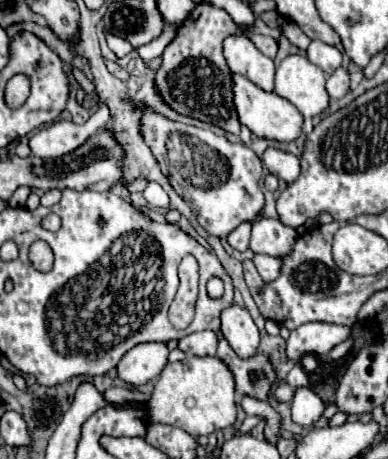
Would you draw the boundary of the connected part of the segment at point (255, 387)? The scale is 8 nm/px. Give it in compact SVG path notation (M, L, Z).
M220 337L218 359L222 363L226 363L228 369L232 371L234 381L236 381L236 391L240 395L268 399L270 389L276 385L278 379L274 375L270 361L264 355L262 355L262 363L244 363L240 357L236 357L236 353L228 345L228 341L224 337Z

